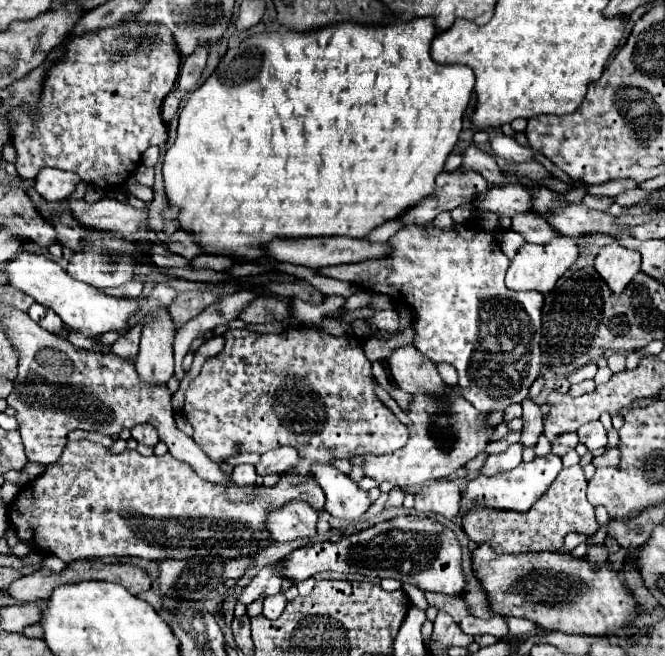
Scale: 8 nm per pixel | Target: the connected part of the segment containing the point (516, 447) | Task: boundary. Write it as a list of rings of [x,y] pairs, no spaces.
[[[514,443],[514,445],[510,445],[504,453],[490,455],[490,457],[486,459],[486,465],[482,467],[480,473],[484,473],[484,475],[494,475],[494,473],[500,473],[500,471],[510,471],[510,469],[514,469],[514,467],[522,461],[522,449],[524,449],[522,443]]]

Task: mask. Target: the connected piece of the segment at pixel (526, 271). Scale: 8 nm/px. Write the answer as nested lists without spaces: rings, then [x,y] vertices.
[[[556,235],[554,241],[544,243],[544,245],[534,245],[534,243],[524,243],[516,257],[510,261],[510,267],[506,271],[506,287],[514,291],[530,291],[536,289],[540,293],[546,293],[548,289],[554,289],[558,277],[562,277],[572,263],[578,257],[578,245],[572,237],[566,235]]]

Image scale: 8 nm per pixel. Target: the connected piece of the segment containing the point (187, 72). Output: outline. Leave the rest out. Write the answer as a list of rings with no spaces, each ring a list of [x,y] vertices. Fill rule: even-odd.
[[[198,47],[190,57],[186,57],[182,61],[180,75],[178,75],[178,89],[190,91],[194,87],[194,83],[200,79],[202,71],[206,67],[206,59],[208,59],[208,49]]]

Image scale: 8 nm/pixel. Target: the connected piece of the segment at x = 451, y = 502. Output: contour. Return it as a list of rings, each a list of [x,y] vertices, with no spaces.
[[[440,479],[414,493],[416,511],[434,511],[446,519],[454,519],[460,509],[460,487],[454,481]]]

